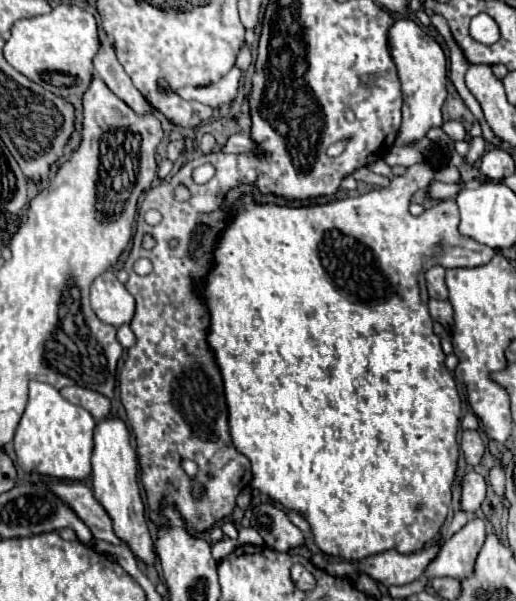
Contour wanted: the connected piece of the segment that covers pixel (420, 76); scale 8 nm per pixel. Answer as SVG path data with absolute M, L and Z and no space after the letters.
M399 18L389 30L389 44L393 60L399 68L399 80L403 84L403 122L395 138L395 146L409 146L417 140L425 138L431 128L441 128L441 106L445 102L445 74L447 74L447 60L441 46L423 32L423 28L409 20Z

